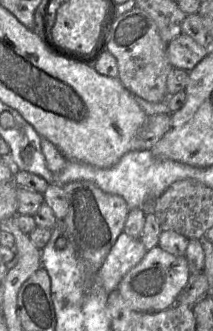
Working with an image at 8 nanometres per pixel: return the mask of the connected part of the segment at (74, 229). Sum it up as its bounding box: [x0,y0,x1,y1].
[62,180,130,278]

